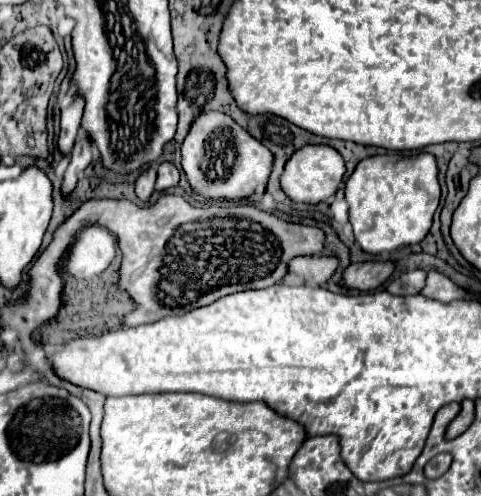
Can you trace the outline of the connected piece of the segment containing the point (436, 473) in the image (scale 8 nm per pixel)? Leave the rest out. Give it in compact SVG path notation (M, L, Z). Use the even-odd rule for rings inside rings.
M441 454L435 456L427 466L425 466L425 476L427 478L441 478L451 466L451 454Z

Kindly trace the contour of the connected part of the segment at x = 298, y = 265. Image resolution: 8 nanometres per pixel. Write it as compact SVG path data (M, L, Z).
M301 256L301 258L291 260L291 272L303 276L305 282L311 286L319 286L321 282L325 282L333 274L335 268L337 268L335 258L323 258L323 256L303 258Z

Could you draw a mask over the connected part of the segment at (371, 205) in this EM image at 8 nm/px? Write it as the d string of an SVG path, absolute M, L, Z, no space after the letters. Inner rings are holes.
M390 152L361 160L345 182L345 200L349 204L349 222L353 226L355 242L363 252L373 256L419 244L431 228L439 196L437 164L431 154L403 156Z

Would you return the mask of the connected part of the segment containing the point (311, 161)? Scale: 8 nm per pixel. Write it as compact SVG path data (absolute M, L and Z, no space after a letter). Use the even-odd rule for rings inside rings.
M307 146L295 152L295 156L291 156L291 160L287 162L287 168L281 176L281 188L293 202L319 204L329 200L337 192L339 184L343 182L343 176L345 176L345 162L337 150L329 146Z

